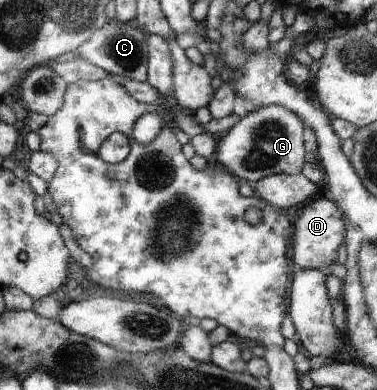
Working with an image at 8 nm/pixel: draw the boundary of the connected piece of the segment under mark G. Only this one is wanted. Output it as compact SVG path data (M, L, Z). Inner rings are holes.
M266 105L257 107L254 111L250 111L246 116L227 130L224 136L217 144L214 152L213 161L222 165L231 175L238 175L244 182L256 182L261 178L275 174L295 175L302 170L304 164L304 132L305 122L298 118L294 111L288 110L280 105Z

